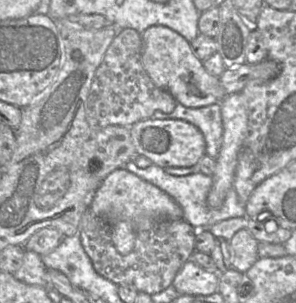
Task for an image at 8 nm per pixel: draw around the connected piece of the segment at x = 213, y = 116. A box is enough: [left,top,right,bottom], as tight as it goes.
[153,103,223,160]

